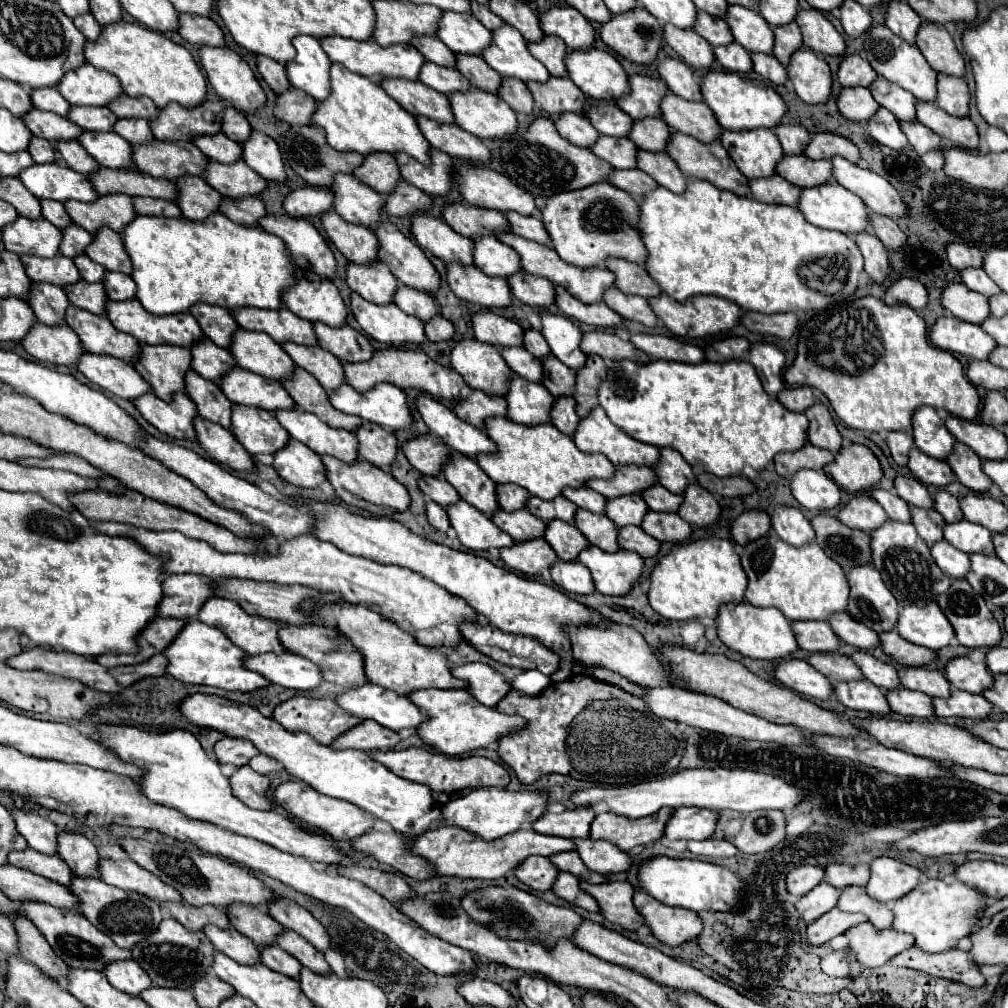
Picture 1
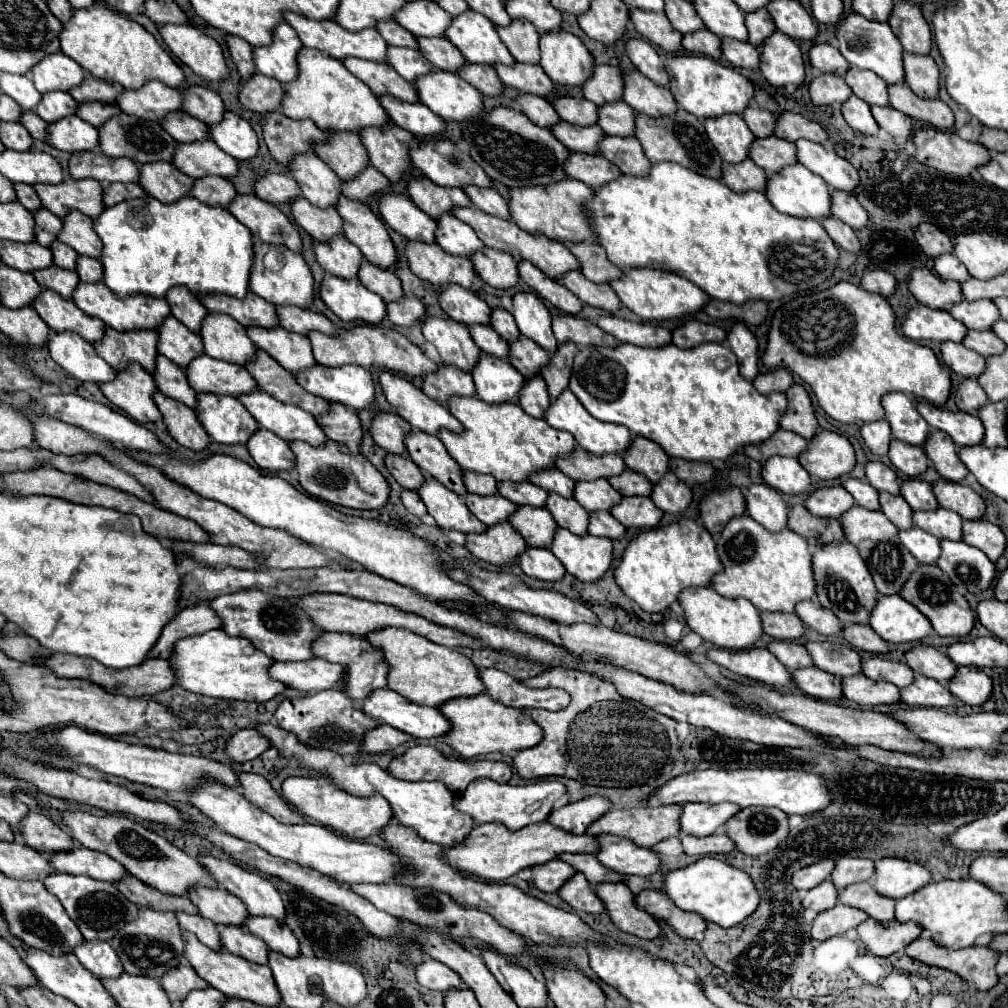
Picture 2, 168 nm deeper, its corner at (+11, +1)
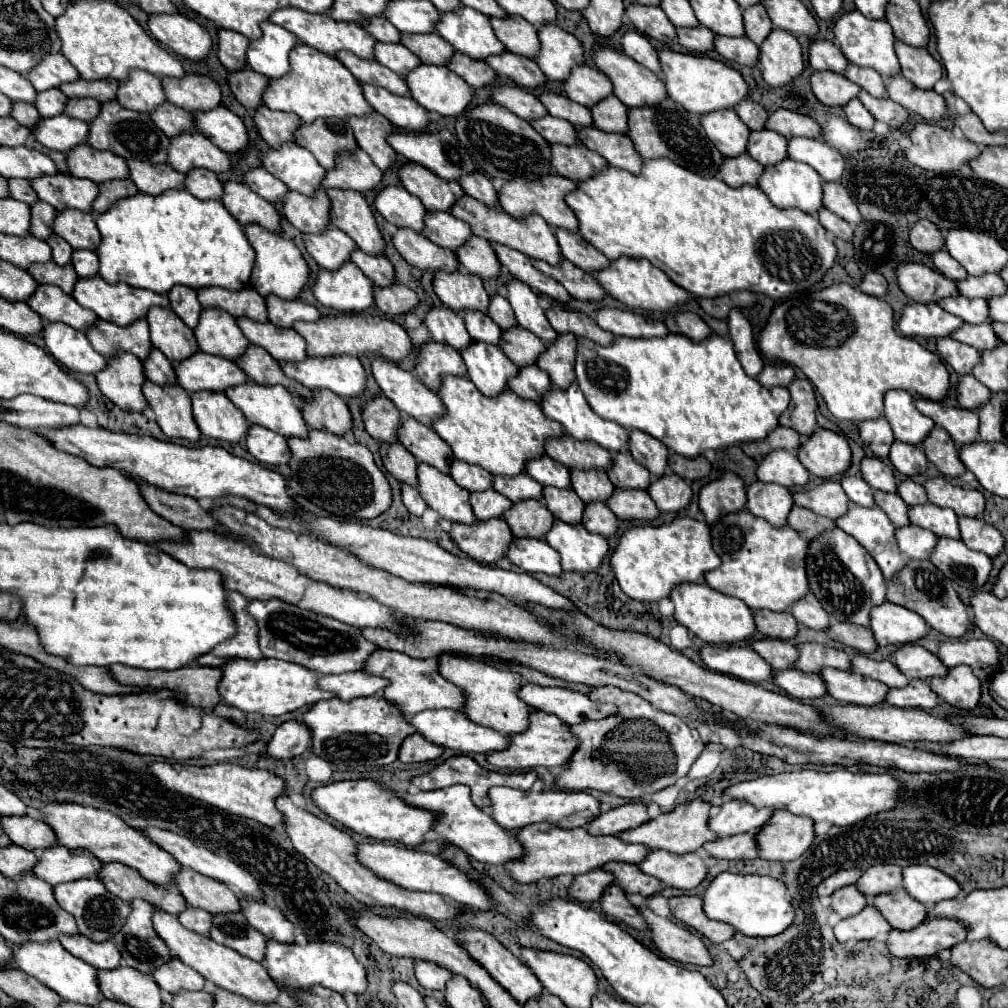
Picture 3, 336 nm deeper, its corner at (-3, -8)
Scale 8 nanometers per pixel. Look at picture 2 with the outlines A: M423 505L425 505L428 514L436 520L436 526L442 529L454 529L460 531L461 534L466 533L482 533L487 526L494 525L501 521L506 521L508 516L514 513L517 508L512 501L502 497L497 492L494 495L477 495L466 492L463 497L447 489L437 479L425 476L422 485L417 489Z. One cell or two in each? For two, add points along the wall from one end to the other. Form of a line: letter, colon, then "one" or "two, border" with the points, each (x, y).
A: two, border (462, 497), (465, 506), (487, 525)

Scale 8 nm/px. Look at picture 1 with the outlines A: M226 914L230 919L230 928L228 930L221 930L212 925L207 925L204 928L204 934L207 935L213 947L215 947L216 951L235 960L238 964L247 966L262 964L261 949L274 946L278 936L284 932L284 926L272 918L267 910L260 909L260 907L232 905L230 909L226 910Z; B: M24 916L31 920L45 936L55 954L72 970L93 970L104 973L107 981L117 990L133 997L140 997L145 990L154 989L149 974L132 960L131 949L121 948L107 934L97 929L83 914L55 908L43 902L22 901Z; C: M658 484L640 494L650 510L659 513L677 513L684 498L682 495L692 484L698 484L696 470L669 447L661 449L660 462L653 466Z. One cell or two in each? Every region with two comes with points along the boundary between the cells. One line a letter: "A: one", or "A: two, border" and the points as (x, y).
A: two, border (230, 927), (234, 927), (240, 933), (246, 935), (260, 949)
B: two, border (131, 959), (113, 961), (104, 968), (104, 972)
C: two, border (658, 482), (661, 486), (681, 495)

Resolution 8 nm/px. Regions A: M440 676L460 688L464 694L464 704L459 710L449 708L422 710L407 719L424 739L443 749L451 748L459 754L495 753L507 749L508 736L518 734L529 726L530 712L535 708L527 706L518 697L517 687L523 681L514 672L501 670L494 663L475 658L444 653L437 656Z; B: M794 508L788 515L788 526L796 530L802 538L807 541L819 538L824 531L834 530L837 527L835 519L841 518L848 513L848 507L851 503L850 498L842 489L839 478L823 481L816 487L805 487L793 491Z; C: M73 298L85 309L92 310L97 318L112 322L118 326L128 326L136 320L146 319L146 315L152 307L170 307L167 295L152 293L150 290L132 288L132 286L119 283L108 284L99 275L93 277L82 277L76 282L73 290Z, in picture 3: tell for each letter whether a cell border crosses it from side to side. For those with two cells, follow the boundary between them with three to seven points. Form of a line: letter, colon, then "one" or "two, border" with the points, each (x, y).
A: two, border (461, 709), (472, 721), (495, 729), (507, 736)
B: two, border (794, 505), (807, 507), (816, 514), (834, 521)
C: one

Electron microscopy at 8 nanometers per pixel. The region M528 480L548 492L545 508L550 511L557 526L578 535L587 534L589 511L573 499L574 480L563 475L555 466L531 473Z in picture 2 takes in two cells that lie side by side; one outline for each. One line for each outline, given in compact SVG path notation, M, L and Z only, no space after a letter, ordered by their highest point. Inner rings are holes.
M555 466L551 469L531 473L528 480L546 492L554 492L562 497L573 498L574 480L563 475Z
M548 492L545 508L550 511L557 526L565 527L578 535L587 534L589 511L583 509L575 499Z

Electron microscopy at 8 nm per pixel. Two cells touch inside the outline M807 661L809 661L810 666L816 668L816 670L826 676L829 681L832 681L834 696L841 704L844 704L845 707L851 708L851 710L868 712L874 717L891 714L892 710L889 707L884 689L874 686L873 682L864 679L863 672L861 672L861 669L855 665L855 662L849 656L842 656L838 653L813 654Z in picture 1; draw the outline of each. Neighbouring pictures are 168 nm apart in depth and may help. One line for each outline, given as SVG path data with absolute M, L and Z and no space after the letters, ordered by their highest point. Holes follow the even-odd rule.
M838 653L813 654L808 660L829 681L852 682L864 680L863 672L849 656Z
M864 679L852 682L832 681L834 696L851 710L868 712L871 716L882 717L891 714L889 702L884 689L873 685L870 680Z

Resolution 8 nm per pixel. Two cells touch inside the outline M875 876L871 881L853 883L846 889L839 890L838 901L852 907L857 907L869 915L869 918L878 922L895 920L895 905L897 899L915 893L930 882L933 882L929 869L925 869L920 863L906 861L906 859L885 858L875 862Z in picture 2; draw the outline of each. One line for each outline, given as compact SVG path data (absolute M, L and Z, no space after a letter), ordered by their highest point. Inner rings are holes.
M879 859L875 868L875 876L870 881L873 888L894 900L903 899L933 882L929 869L906 859Z
M870 881L853 883L839 890L839 903L857 907L878 922L895 920L896 900L877 893Z

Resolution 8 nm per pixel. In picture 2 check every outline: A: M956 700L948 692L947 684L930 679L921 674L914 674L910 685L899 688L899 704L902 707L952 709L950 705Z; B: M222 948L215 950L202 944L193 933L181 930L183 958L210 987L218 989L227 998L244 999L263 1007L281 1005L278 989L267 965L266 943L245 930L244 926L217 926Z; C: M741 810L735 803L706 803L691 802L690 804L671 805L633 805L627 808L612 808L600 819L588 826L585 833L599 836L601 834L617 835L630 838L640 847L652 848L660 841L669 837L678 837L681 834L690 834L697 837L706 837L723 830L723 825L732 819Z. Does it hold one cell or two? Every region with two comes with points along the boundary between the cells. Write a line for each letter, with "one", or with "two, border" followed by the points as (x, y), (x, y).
A: one
B: two, border (222, 948), (224, 947), (232, 953), (253, 962), (266, 964)
C: two, border (683, 804), (679, 817), (681, 833)

